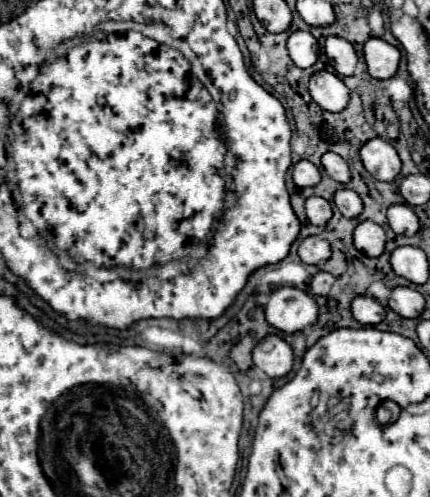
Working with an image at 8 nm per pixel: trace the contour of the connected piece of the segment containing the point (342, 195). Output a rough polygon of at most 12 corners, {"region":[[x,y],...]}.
{"region":[[350,189],[338,191],[334,203],[346,219],[362,213],[362,199]]}

